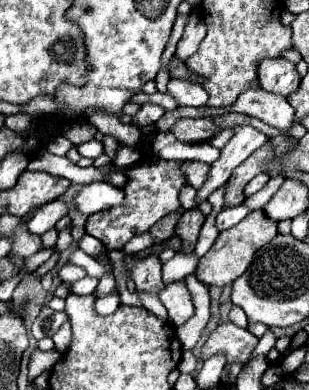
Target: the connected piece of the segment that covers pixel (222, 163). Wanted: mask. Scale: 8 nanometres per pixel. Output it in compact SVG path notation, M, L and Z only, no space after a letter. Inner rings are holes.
M240 125L240 127L234 127L234 129L236 129L234 137L220 149L220 157L210 165L210 171L208 171L208 177L206 177L204 185L196 191L196 199L194 199L196 207L202 201L206 201L212 191L222 187L228 181L230 173L246 157L250 157L256 149L260 149L268 141L268 137L262 131L258 131L250 125Z

